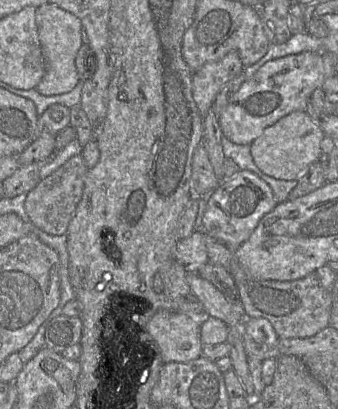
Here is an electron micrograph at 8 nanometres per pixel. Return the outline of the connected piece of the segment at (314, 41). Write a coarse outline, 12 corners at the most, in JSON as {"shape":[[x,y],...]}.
{"shape":[[307,32],[270,44],[255,64],[244,67],[252,77],[266,62],[300,52],[322,52],[322,39]]}

